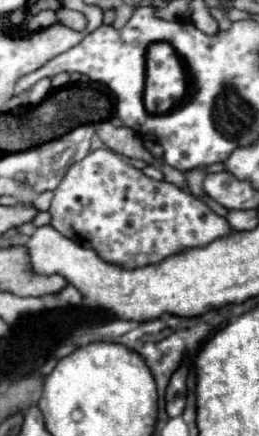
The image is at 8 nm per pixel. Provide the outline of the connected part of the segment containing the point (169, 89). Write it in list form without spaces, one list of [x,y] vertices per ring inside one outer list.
[[[151,43],[147,47],[145,93],[143,103],[149,113],[167,113],[183,101],[187,81],[183,65],[169,43]]]

